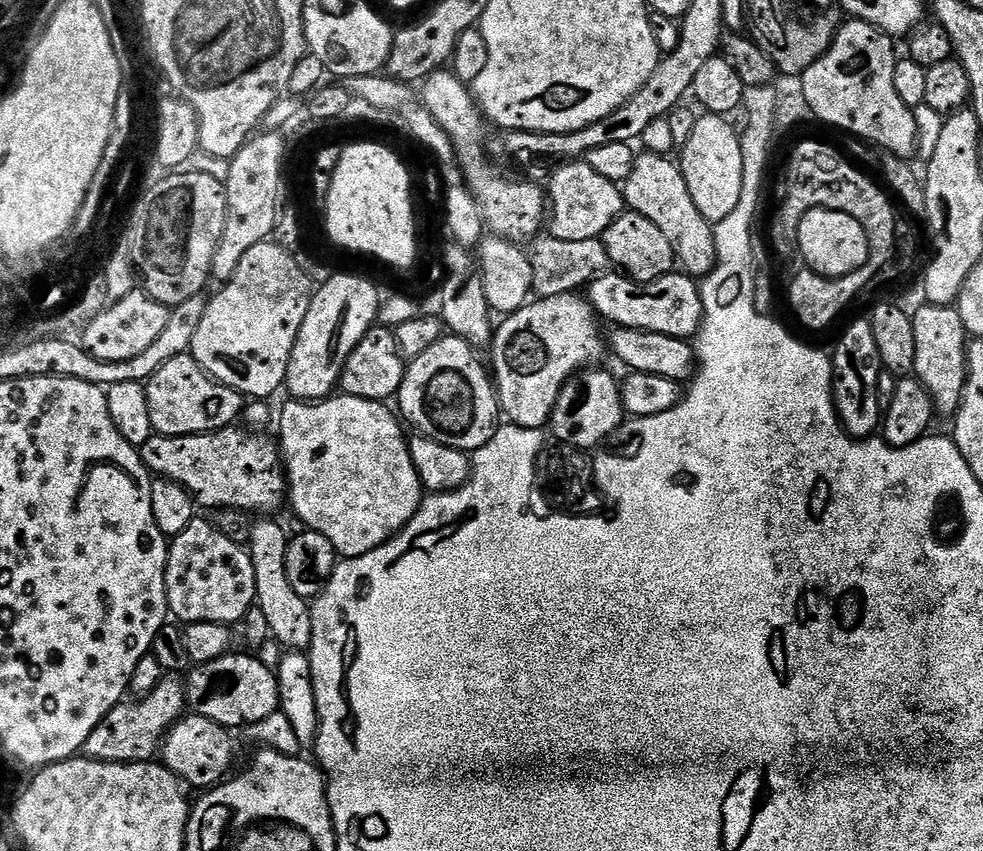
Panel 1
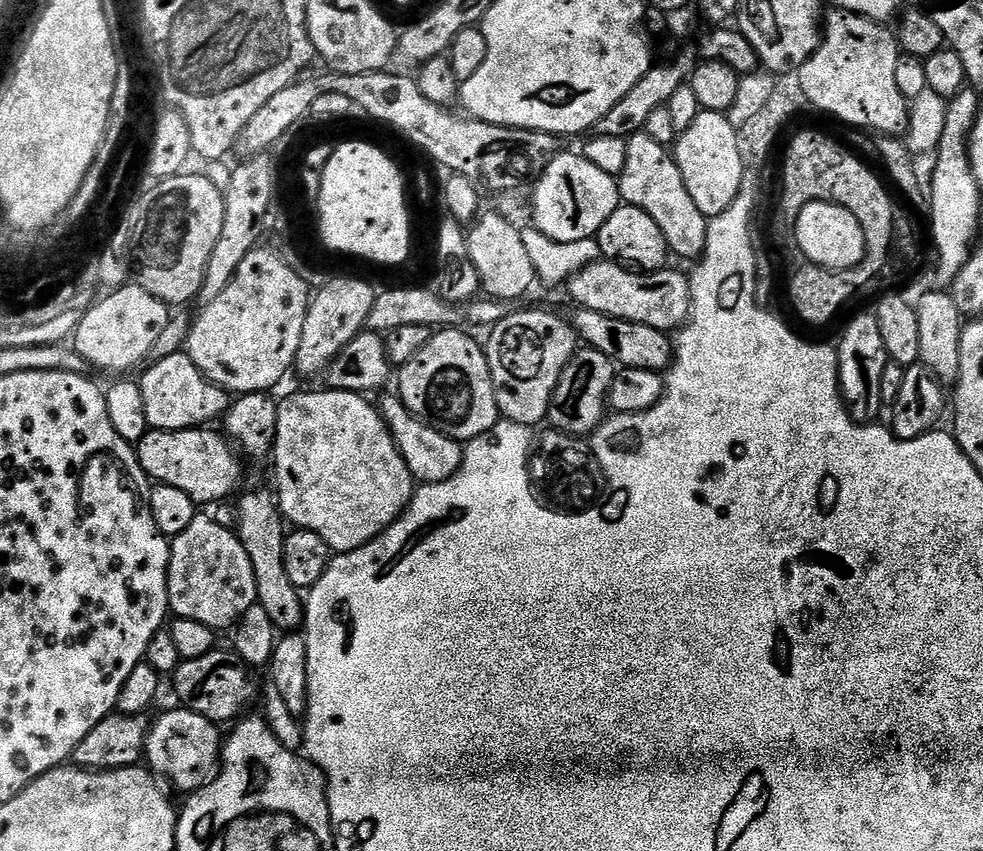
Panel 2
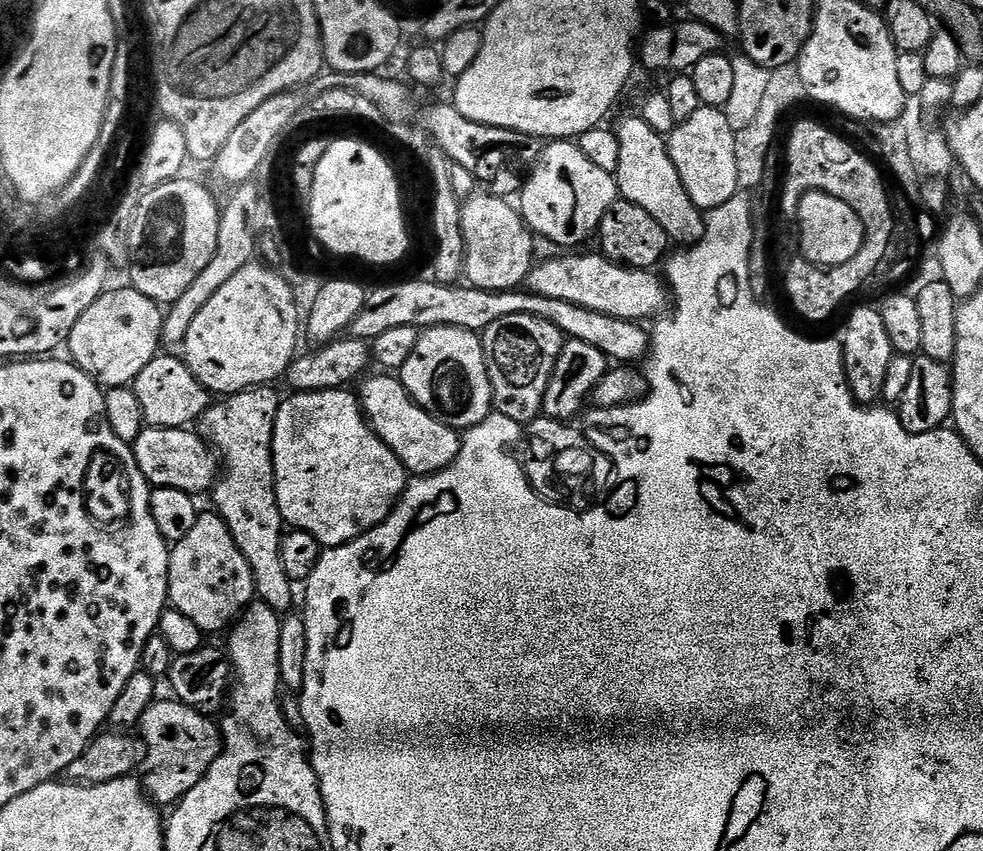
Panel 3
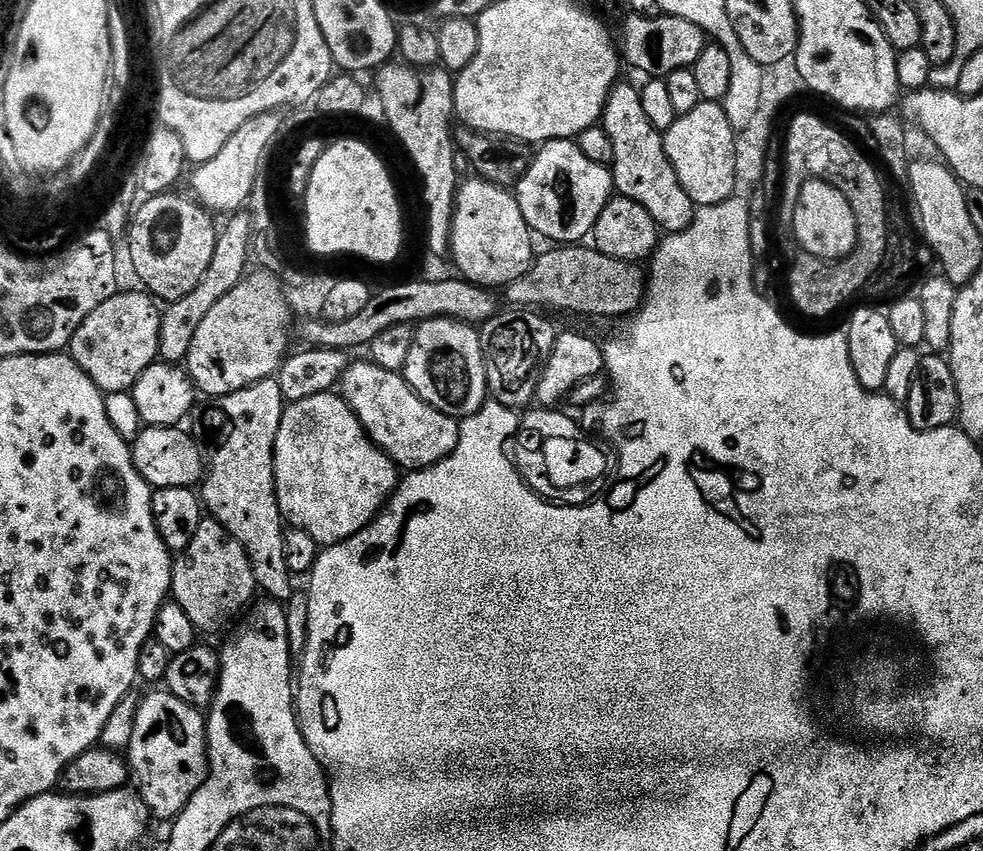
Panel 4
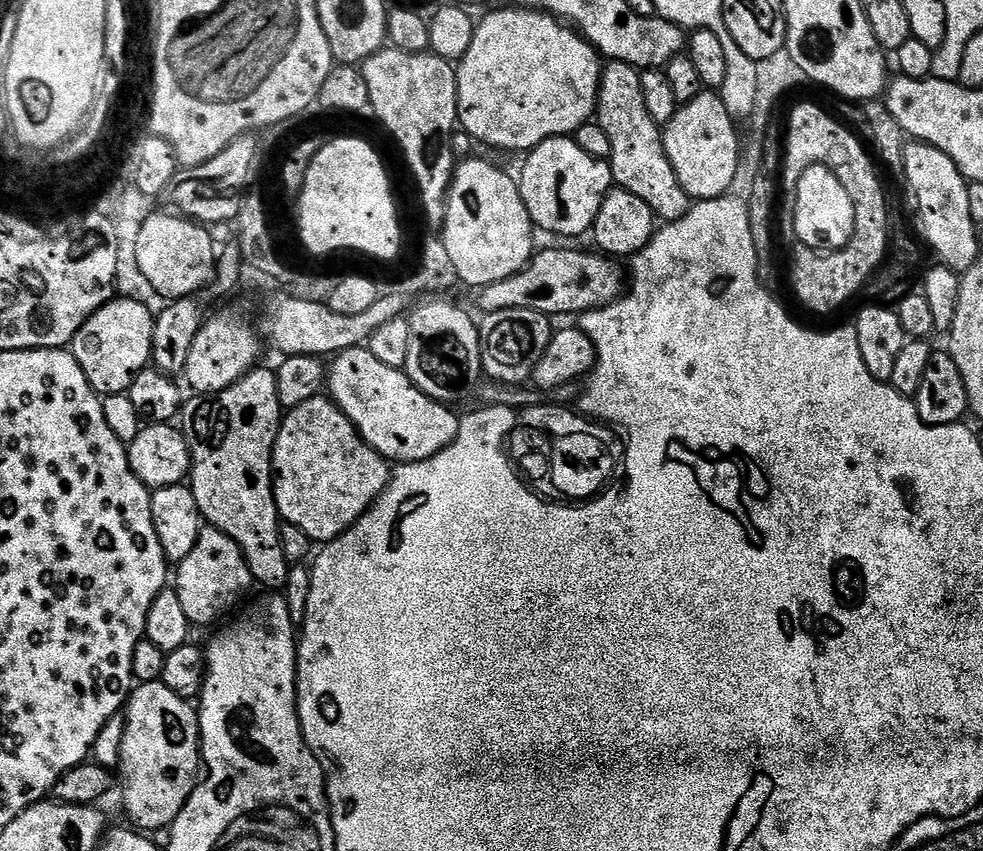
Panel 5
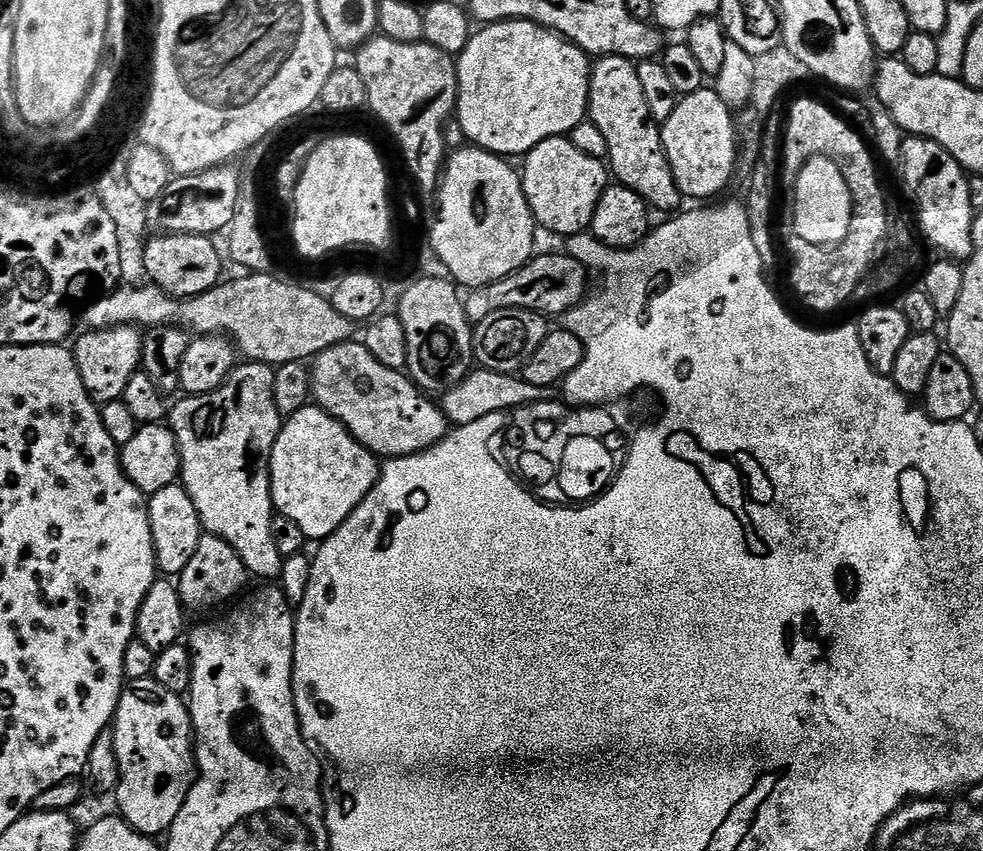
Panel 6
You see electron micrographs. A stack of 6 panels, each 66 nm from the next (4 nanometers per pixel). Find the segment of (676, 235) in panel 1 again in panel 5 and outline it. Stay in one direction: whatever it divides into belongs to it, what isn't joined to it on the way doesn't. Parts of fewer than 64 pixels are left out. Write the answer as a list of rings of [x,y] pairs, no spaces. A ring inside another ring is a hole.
[[[613,60],[603,69],[600,78],[600,98],[596,105],[594,120],[610,137],[610,163],[615,187],[630,190],[630,194],[642,198],[642,202],[646,202],[646,206],[650,206],[650,210],[656,215],[657,221],[671,222],[683,218],[694,201],[686,194],[686,190],[682,190],[674,174],[674,166],[670,166],[670,158],[666,158],[661,125],[656,124],[654,118],[650,118],[650,110],[646,110],[646,98],[642,98],[640,72],[634,65]]]

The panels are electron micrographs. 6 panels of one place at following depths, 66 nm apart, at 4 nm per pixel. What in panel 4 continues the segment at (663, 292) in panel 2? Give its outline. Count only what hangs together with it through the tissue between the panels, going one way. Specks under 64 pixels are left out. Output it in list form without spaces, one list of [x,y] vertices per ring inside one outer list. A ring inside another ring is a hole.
[[[555,246],[550,249],[548,253],[537,255],[535,259],[533,259],[532,265],[526,270],[526,274],[519,276],[513,284],[507,285],[506,293],[508,292],[508,300],[512,303],[509,305],[519,306],[524,310],[545,310],[544,308],[549,308],[552,312],[577,312],[580,316],[625,316],[625,318],[628,318],[631,317],[644,302],[646,276],[643,271],[639,272],[640,270],[637,265],[627,264],[626,262],[615,260],[606,254],[602,254],[595,246]]]

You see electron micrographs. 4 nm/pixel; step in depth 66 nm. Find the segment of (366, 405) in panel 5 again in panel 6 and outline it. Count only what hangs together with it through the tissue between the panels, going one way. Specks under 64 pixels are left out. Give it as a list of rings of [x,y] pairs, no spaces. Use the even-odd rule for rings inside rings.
[[[347,342],[330,346],[314,360],[310,368],[312,374],[312,396],[315,403],[328,411],[338,422],[342,422],[350,430],[350,434],[362,446],[366,446],[377,458],[394,456],[416,456],[432,448],[444,439],[450,431],[447,416],[443,407],[436,404],[431,395],[425,394],[404,372],[390,370],[390,366],[382,366],[370,350],[362,342]]]

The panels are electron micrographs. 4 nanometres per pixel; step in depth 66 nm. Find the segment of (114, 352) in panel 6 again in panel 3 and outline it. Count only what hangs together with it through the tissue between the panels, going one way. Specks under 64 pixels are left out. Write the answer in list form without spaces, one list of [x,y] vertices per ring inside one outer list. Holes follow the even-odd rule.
[[[114,288],[105,290],[90,306],[86,306],[86,314],[74,322],[74,330],[70,330],[66,341],[71,363],[91,376],[104,390],[135,385],[138,374],[150,366],[162,348],[160,335],[164,312],[161,305],[146,298],[146,294],[137,288]]]

